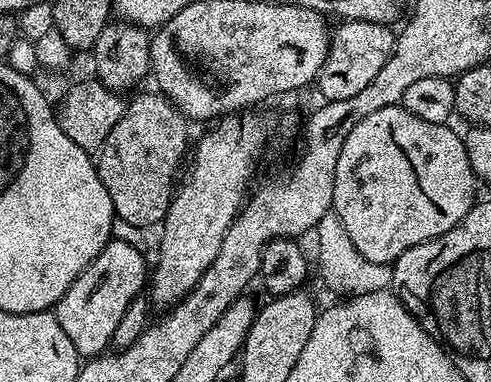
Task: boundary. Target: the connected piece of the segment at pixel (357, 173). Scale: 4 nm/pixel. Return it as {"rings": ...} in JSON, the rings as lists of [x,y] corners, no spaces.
{"rings":[[[398,104],[379,108],[379,112],[371,112],[371,116],[359,120],[359,124],[355,124],[355,128],[351,128],[347,140],[343,140],[343,152],[339,152],[339,164],[335,164],[335,196],[332,211],[339,216],[339,220],[347,228],[347,236],[351,236],[352,243],[367,260],[385,265],[396,262],[399,256],[403,256],[403,252],[407,252],[407,248],[443,236],[443,232],[455,228],[455,224],[459,224],[459,220],[463,220],[463,216],[467,216],[469,209],[475,205],[475,197],[473,198],[475,179],[471,160],[467,160],[465,140],[451,127],[452,125],[443,122],[431,124],[431,120],[419,120],[419,116],[411,116],[411,112],[407,112],[404,106]]]}

